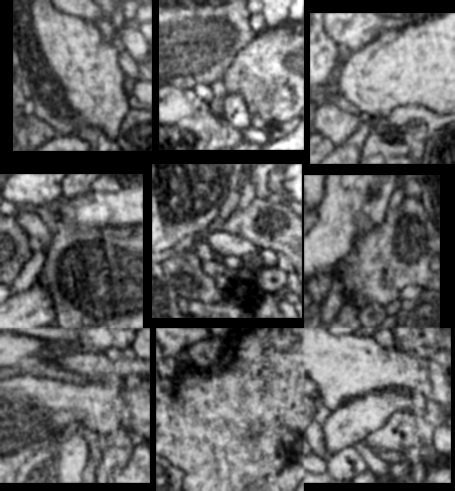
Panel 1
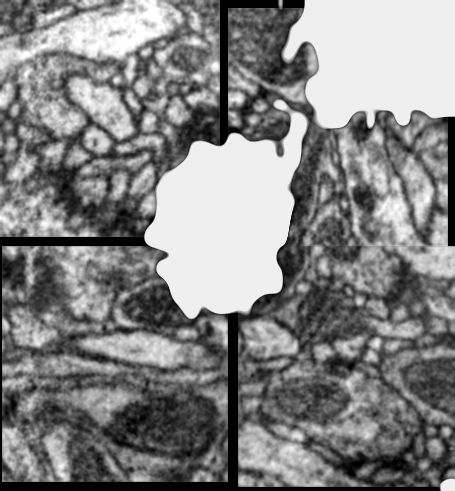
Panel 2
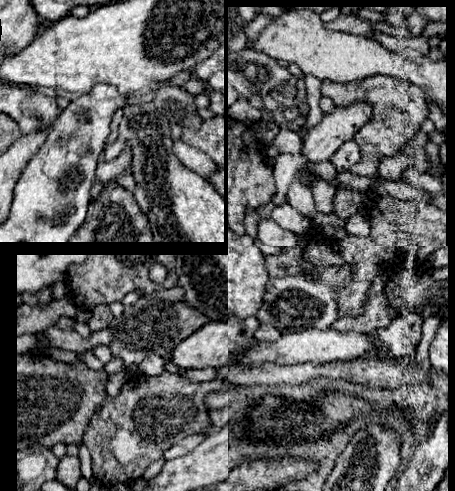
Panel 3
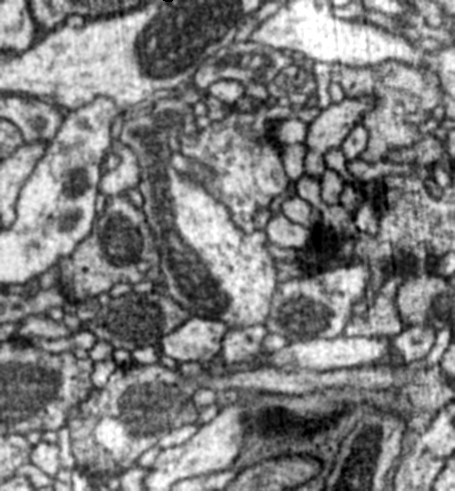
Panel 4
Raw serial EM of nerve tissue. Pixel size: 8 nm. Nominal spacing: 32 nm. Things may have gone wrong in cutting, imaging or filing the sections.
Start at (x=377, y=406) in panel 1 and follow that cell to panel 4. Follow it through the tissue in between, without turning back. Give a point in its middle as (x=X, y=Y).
(x=331, y=128)

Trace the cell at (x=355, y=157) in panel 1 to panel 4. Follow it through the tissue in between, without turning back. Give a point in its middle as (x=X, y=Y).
(x=19, y=167)

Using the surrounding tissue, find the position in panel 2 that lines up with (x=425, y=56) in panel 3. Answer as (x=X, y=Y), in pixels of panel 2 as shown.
(x=12, y=32)

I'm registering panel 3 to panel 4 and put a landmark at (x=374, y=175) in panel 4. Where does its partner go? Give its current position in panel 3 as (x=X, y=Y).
(x=369, y=186)

